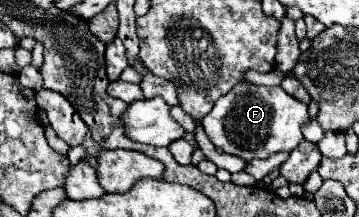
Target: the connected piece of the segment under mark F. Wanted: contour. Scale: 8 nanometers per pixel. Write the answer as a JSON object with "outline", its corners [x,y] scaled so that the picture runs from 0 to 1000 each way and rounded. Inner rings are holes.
{"outline":[[[671,382],[643,410],[621,456],[610,456],[560,567],[577,631],[604,687],[699,742],[744,733],[777,696],[816,696],[844,641],[838,567],[850,567],[855,548],[855,484],[799,438],[783,401],[699,392],[688,410],[688,382]]]}

